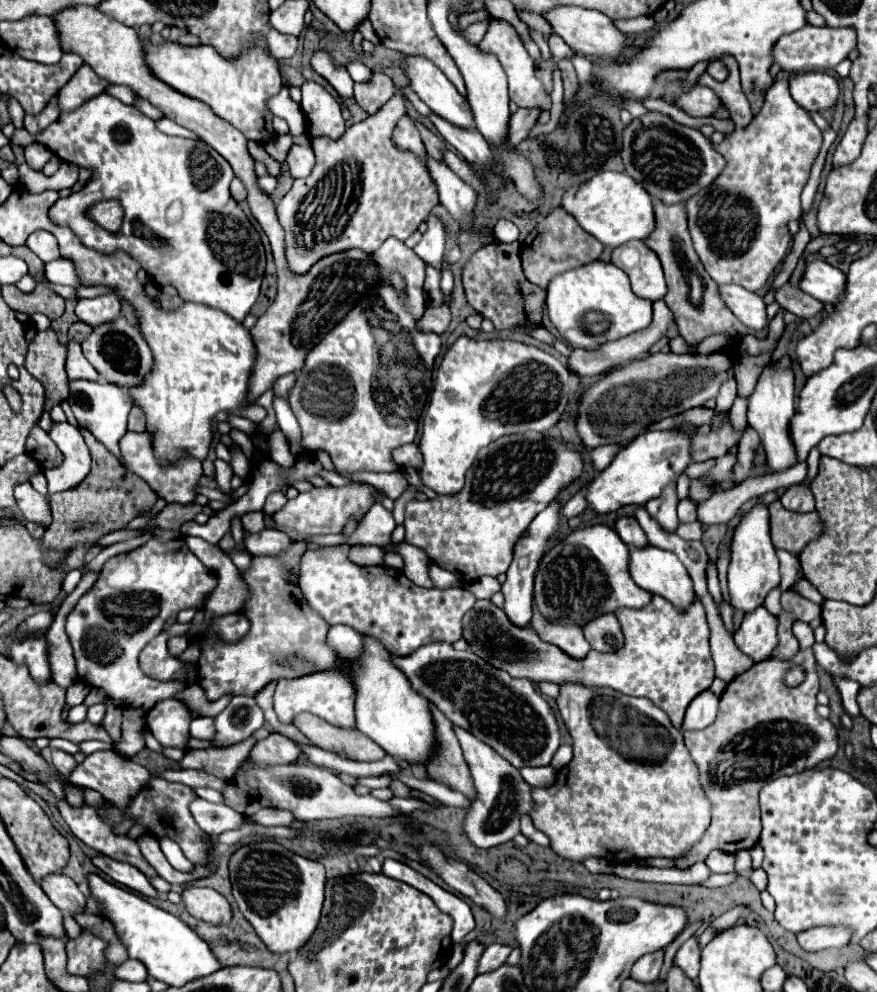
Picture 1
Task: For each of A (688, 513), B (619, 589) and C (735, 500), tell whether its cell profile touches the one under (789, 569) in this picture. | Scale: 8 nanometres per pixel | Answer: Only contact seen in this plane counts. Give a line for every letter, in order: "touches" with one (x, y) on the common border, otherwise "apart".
A: apart
B: apart
C: apart

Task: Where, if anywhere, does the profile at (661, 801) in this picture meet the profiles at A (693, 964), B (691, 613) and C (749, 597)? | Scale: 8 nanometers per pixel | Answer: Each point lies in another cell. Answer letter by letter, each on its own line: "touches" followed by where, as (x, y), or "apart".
A: apart
B: touches (627, 694)
C: apart

